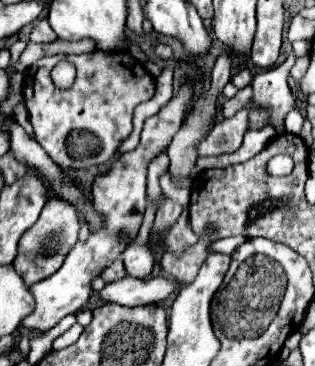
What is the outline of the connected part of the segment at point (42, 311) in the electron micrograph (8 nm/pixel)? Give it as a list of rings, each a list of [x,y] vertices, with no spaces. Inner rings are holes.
[[[184,82],[182,88],[178,90],[178,94],[156,116],[146,120],[138,148],[134,152],[122,154],[118,160],[114,160],[112,170],[108,174],[98,176],[94,180],[92,200],[94,200],[94,208],[98,208],[100,212],[106,212],[106,232],[94,232],[94,234],[90,234],[88,242],[84,242],[84,244],[78,242],[68,252],[62,268],[56,274],[30,286],[30,292],[36,300],[36,306],[26,316],[26,320],[22,320],[24,328],[50,330],[64,316],[76,314],[84,304],[88,304],[88,300],[92,296],[90,280],[96,278],[102,272],[102,268],[106,268],[106,264],[120,258],[126,244],[138,234],[138,228],[140,228],[142,216],[144,216],[144,208],[146,208],[146,168],[148,168],[148,162],[168,148],[170,140],[174,138],[174,132],[178,132],[178,128],[182,126],[182,116],[184,116],[186,104],[190,102],[190,96],[192,96],[192,86],[188,82]]]

